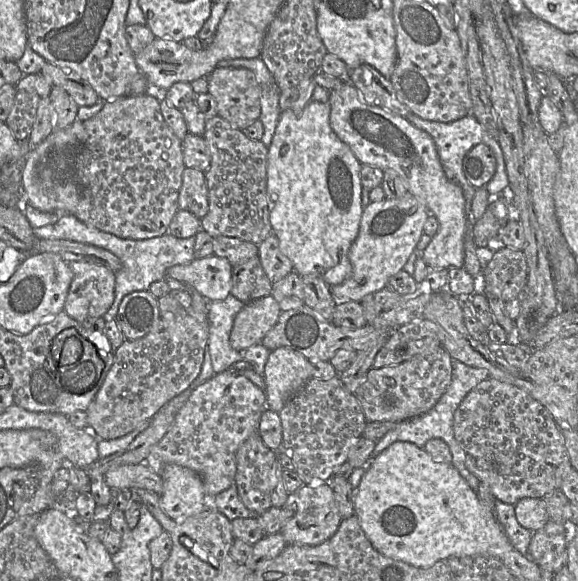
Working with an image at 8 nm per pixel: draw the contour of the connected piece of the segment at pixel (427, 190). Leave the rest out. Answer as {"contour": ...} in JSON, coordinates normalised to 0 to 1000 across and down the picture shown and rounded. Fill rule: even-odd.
{"contour":[[[607,141],[571,157],[567,177],[574,224],[604,251],[618,275],[663,294],[685,294],[704,329],[756,375],[758,398],[728,434],[737,456],[770,463],[803,460],[803,408],[810,391],[804,344],[798,322],[772,303],[747,236],[699,201],[635,179]]]}

